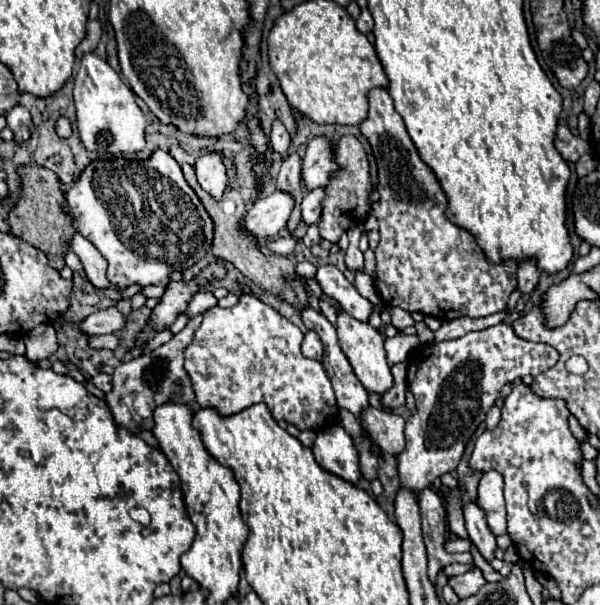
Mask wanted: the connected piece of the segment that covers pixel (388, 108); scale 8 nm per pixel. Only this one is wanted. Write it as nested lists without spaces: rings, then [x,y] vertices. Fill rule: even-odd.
[[[372,89],[368,95],[370,111],[368,119],[362,121],[362,135],[368,137],[374,157],[378,159],[378,193],[380,201],[372,203],[372,213],[380,223],[380,243],[376,247],[376,287],[386,305],[402,307],[410,313],[418,311],[422,315],[432,315],[440,321],[452,321],[458,317],[486,317],[506,309],[510,293],[516,289],[516,269],[514,261],[504,261],[492,265],[482,255],[476,239],[452,225],[446,215],[446,195],[438,185],[434,173],[422,163],[418,151],[404,127],[402,117],[396,113],[392,99],[386,89]]]

